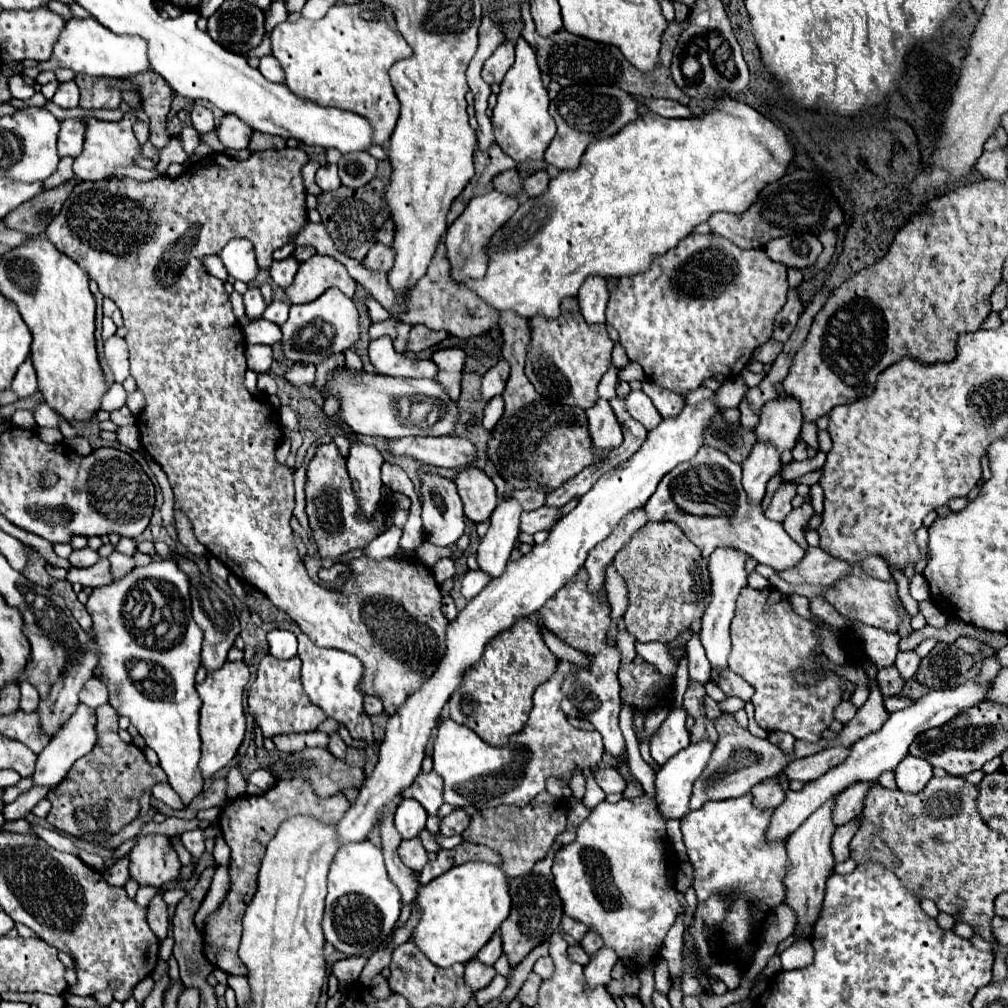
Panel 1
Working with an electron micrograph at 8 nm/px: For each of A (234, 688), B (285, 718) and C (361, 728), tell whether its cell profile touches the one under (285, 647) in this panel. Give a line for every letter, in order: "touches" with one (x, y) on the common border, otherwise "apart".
A: apart
B: touches (281, 658)
C: touches (297, 645)

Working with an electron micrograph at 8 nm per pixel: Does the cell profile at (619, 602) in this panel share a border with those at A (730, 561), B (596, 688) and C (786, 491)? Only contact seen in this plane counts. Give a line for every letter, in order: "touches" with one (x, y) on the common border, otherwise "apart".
A: apart
B: touches (608, 626)
C: apart

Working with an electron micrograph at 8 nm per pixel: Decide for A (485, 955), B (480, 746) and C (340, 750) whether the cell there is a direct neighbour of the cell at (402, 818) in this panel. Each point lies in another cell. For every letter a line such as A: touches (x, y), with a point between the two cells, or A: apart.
A: apart
B: apart
C: apart

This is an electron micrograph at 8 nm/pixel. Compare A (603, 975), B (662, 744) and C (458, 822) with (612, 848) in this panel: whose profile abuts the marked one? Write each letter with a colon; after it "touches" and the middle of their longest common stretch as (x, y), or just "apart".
A: touches (612, 950)
B: apart
C: apart

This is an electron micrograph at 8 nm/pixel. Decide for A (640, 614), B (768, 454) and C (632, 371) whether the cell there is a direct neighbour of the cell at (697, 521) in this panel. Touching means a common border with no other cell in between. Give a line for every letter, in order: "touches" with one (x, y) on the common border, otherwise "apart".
A: touches (683, 533)
B: touches (745, 490)
C: apart

